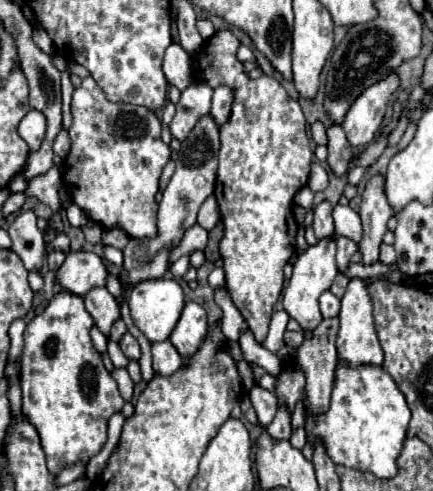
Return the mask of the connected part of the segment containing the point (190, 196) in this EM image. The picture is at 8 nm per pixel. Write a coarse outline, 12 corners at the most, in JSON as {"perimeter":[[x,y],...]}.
{"perimeter":[[199,118],[181,142],[153,238],[123,248],[123,288],[161,278],[217,178],[219,130]]}

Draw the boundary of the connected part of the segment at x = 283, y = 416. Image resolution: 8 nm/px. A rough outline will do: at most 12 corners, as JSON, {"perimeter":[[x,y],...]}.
{"perimeter":[[283,406],[267,426],[273,440],[291,438],[291,416]]}

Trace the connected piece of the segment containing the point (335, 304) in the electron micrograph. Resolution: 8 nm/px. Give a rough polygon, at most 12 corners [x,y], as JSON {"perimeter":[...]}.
{"perimeter":[[329,290],[319,298],[323,318],[339,314],[339,298]]}

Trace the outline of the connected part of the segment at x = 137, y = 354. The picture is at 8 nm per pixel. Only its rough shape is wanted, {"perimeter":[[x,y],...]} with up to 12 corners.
{"perimeter":[[129,332],[119,346],[127,358],[139,360],[141,348]]}

